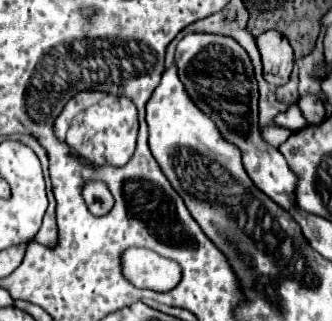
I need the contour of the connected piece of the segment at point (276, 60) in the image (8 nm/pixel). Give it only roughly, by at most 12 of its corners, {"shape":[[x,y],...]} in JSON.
{"shape":[[277,31],[257,37],[265,81],[285,85],[293,69],[293,49]]}

